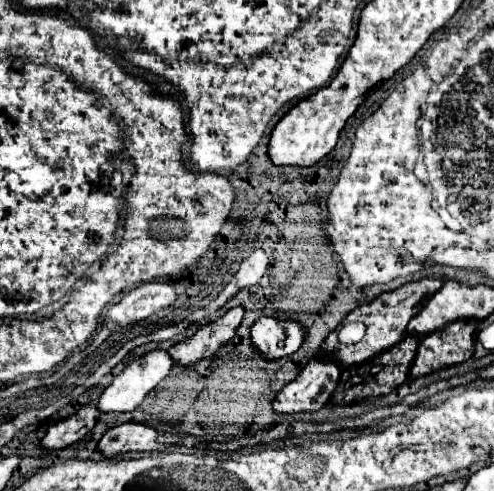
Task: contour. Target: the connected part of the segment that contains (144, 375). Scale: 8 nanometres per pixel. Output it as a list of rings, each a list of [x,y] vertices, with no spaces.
[[[165,350],[149,352],[133,360],[115,380],[103,390],[97,400],[99,412],[133,412],[143,398],[163,380],[171,370],[171,360]]]

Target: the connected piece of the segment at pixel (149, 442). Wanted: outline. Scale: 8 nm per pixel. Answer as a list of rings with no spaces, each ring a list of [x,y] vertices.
[[[129,422],[109,428],[97,448],[105,458],[117,458],[127,452],[153,452],[161,448],[161,432],[151,426]]]

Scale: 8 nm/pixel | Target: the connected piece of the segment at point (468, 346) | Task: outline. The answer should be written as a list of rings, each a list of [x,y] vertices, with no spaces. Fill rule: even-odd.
[[[461,320],[425,336],[417,348],[409,376],[419,378],[461,364],[473,356],[477,322]]]

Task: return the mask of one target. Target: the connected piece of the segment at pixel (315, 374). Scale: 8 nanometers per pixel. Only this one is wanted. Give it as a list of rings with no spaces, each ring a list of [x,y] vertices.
[[[311,358],[309,364],[301,370],[301,374],[277,392],[277,396],[273,398],[273,412],[293,414],[315,412],[323,408],[337,386],[339,372],[341,368],[327,358]]]

